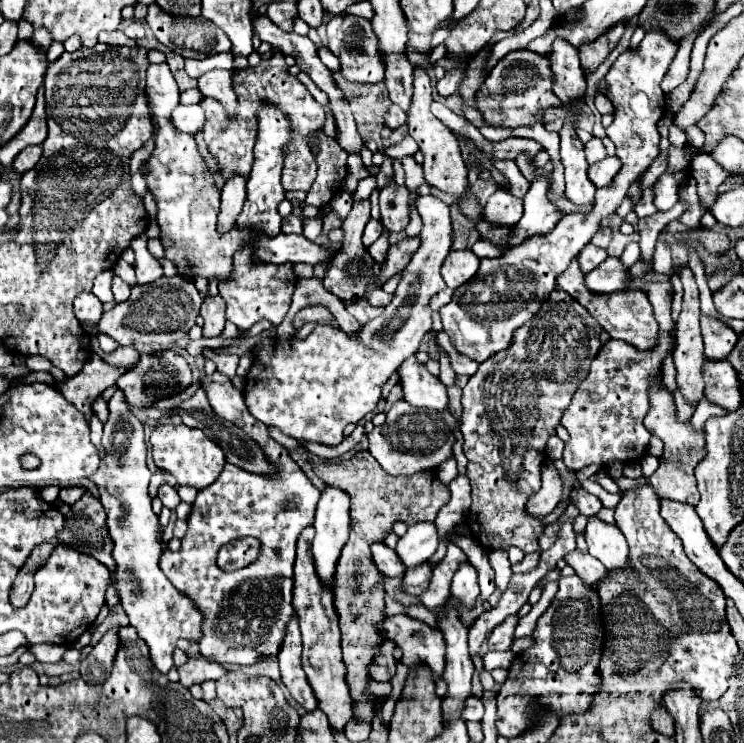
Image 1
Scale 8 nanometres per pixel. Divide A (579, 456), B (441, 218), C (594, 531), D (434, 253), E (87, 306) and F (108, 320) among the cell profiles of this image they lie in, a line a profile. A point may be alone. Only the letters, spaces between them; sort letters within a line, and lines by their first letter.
A
B D
C
E
F

